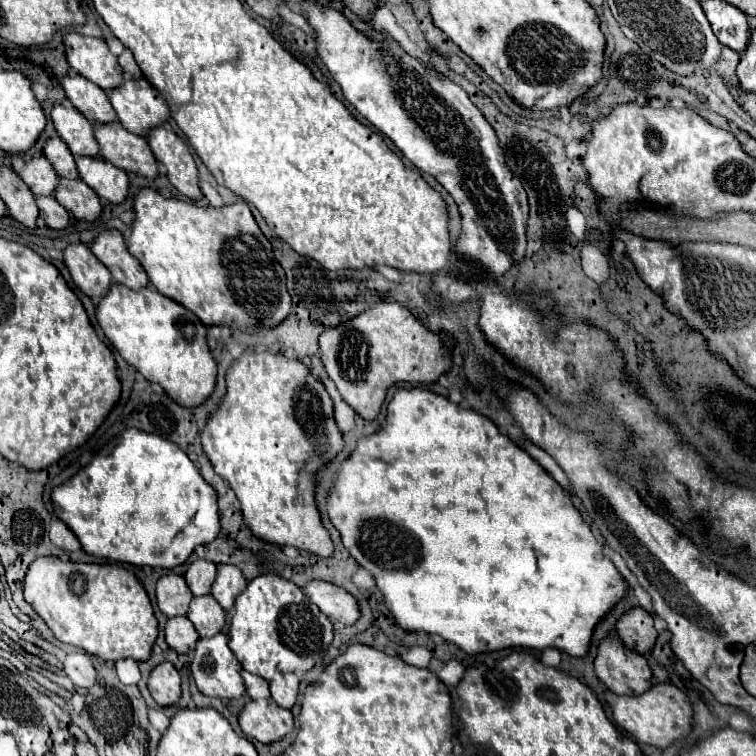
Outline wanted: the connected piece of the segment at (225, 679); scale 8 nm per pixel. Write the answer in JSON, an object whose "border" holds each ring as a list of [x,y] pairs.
{"border":[[[222,632],[212,636],[212,638],[200,638],[198,640],[198,646],[196,646],[196,652],[194,652],[194,658],[192,658],[192,664],[190,664],[190,672],[194,676],[198,690],[204,696],[234,700],[234,698],[240,698],[240,696],[246,694],[246,686],[244,686],[244,680],[240,676],[242,666],[240,666],[238,658],[232,654],[228,640],[230,638]]]}

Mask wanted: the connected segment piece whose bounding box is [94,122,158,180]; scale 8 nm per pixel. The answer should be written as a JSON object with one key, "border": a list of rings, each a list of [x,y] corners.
{"border":[[[120,122],[100,124],[94,130],[102,156],[116,168],[132,168],[136,176],[158,178],[158,162],[144,136],[128,132]]]}

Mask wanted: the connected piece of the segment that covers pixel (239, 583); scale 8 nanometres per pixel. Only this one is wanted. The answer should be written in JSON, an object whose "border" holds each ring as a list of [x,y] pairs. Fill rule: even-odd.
{"border":[[[230,564],[218,566],[218,576],[212,586],[212,596],[228,612],[228,610],[232,610],[236,596],[246,588],[246,584],[248,582],[246,582],[244,574],[236,566],[230,566]]]}

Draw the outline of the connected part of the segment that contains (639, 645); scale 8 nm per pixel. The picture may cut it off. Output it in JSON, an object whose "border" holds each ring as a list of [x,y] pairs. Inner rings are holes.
{"border":[[[636,608],[628,612],[624,618],[620,618],[620,622],[616,624],[616,632],[618,632],[618,640],[628,650],[634,650],[638,654],[652,652],[652,646],[658,636],[652,616],[642,608]]]}

